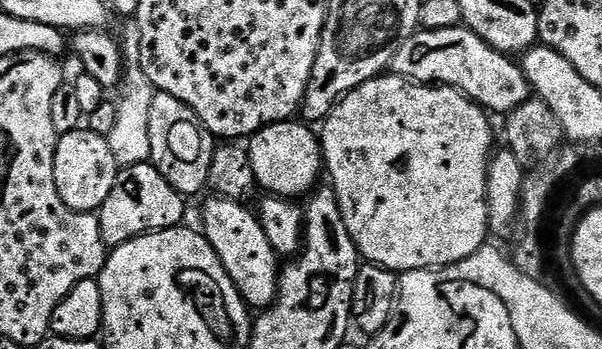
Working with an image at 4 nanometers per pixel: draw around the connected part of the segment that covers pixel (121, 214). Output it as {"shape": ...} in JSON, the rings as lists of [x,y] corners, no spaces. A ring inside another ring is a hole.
{"shape":[[[143,162],[123,167],[110,188],[110,196],[100,205],[98,217],[104,245],[115,248],[131,238],[151,234],[154,230],[171,230],[179,227],[184,218],[185,195],[180,194],[157,172],[155,166]]]}

